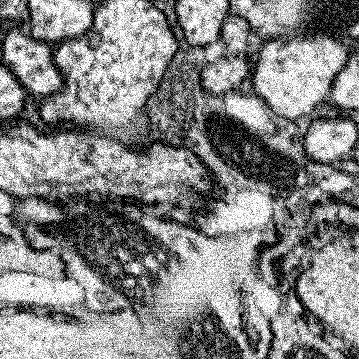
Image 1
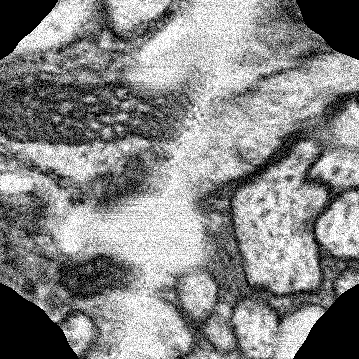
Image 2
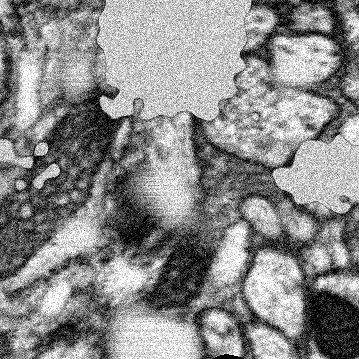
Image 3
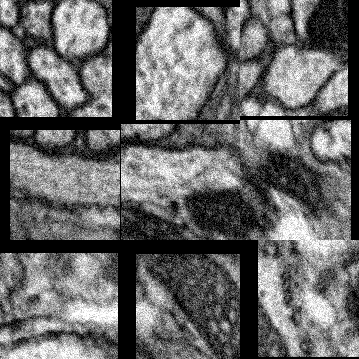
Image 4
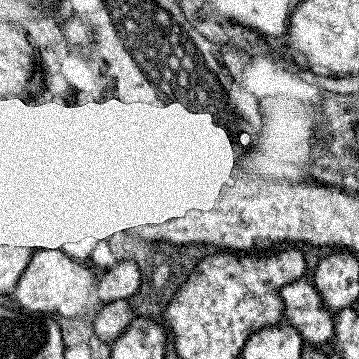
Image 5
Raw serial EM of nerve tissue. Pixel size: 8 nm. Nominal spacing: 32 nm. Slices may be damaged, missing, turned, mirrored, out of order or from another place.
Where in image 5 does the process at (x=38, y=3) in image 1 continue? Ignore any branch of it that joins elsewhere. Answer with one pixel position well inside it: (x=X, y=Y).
(x=271, y=355)

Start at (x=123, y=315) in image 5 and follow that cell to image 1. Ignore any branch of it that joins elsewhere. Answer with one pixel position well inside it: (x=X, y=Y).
(x=236, y=32)

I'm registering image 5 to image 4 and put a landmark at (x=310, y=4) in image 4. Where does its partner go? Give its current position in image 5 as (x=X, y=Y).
(x=42, y=358)

